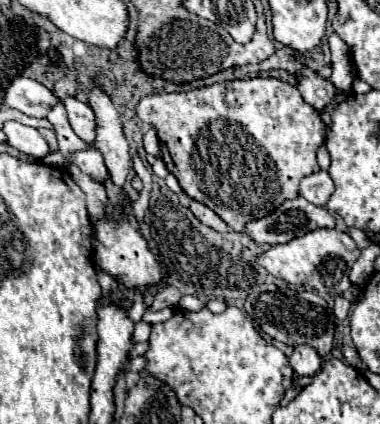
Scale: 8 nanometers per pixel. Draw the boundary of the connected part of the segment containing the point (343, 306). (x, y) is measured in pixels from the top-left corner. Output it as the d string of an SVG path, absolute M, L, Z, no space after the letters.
M338 295L334 301L336 301L336 303L334 303L334 315L336 315L338 319L346 319L348 313L350 313L350 301L346 301L342 295Z

